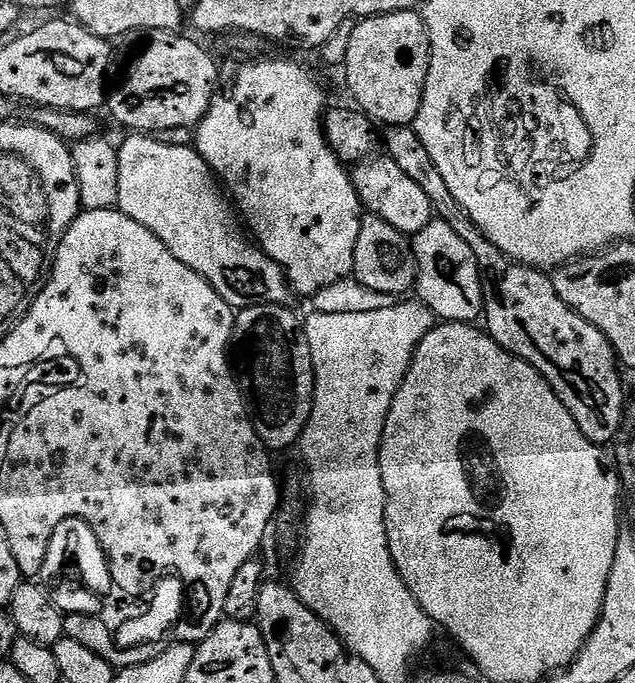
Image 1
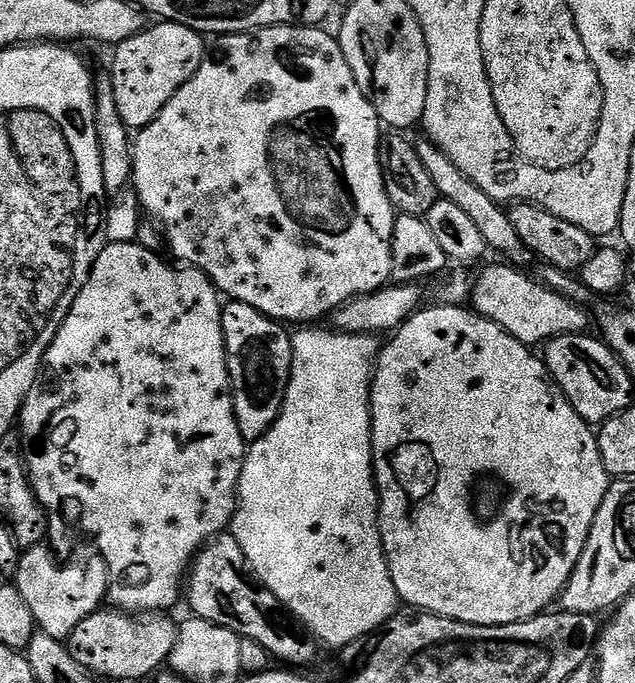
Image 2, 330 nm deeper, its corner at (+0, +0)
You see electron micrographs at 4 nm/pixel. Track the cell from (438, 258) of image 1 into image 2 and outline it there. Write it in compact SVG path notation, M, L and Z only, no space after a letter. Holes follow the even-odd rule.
M507 262L499 263L482 269L473 286L470 304L479 316L485 316L490 322L494 322L502 330L506 330L506 334L510 334L518 342L529 346L540 346L556 336L580 334L587 329L584 327L590 324L590 316L589 313L588 316L584 313L585 309L581 305L576 304L573 300L567 300L562 294L551 292L546 285L540 283L539 279L532 277L531 280L519 267Z

